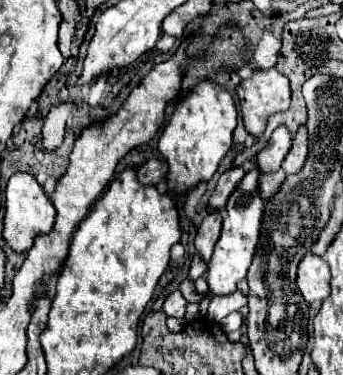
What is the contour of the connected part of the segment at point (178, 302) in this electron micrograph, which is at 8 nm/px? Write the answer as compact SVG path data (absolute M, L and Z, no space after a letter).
M174 290L166 302L164 302L164 312L166 316L174 316L174 318L182 318L184 316L184 310L186 310L186 300L182 296L180 290Z

